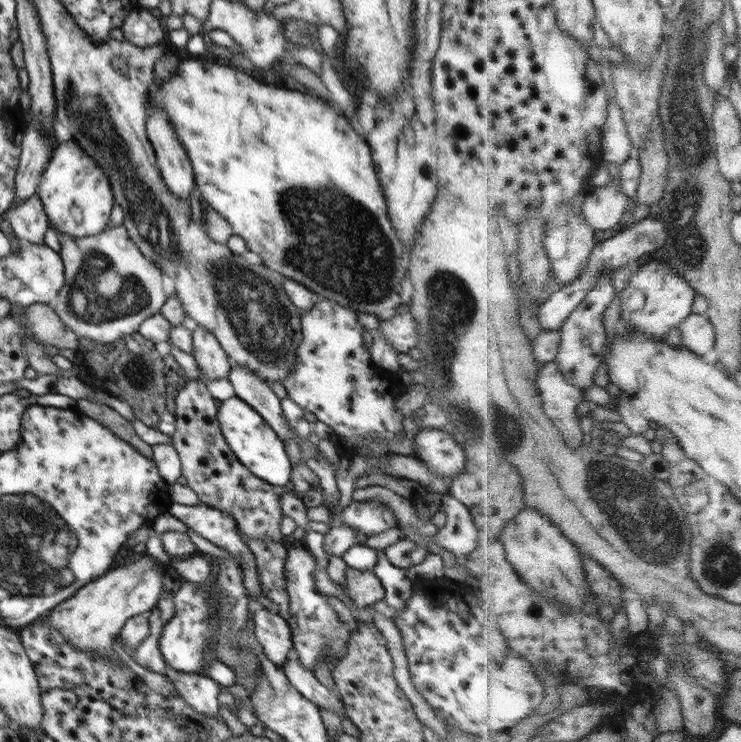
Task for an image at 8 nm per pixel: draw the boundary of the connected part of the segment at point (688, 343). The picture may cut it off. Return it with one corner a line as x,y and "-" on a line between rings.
692,313
680,326
684,346
702,356
717,347
717,330
707,314

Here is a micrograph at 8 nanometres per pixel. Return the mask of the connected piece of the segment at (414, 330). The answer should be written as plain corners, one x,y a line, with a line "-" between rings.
410,311
398,312
390,319
382,320
380,333
399,354
408,353
410,349
422,343
422,340
419,339
418,323

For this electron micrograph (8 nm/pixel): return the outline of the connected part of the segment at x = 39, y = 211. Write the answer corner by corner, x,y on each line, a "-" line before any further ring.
37,194
32,195
19,206
10,206
7,211
5,225
15,230
19,240
44,244
49,221

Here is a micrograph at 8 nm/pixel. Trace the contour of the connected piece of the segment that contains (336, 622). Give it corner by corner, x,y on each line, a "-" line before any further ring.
304,545
290,546
286,555
286,590
290,600
289,626
293,634
293,647
296,648
300,658
300,664
314,673
316,662
322,658
322,662
330,664
330,671
338,664
338,660
346,654
351,631
340,620
338,613
328,603
328,595
318,591
316,587
316,558

